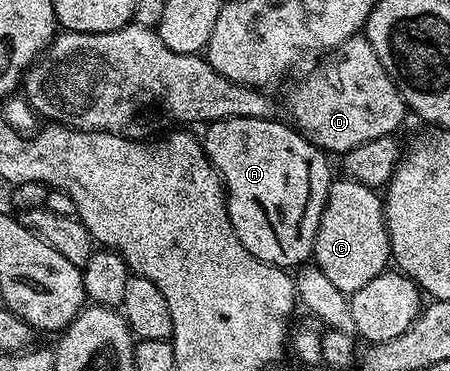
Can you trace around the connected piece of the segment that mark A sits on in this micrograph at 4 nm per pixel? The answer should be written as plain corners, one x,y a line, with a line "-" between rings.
277,118
218,119
205,128
210,163
222,176
226,208
236,237
260,261
298,269
314,254
314,238
332,182
327,152

